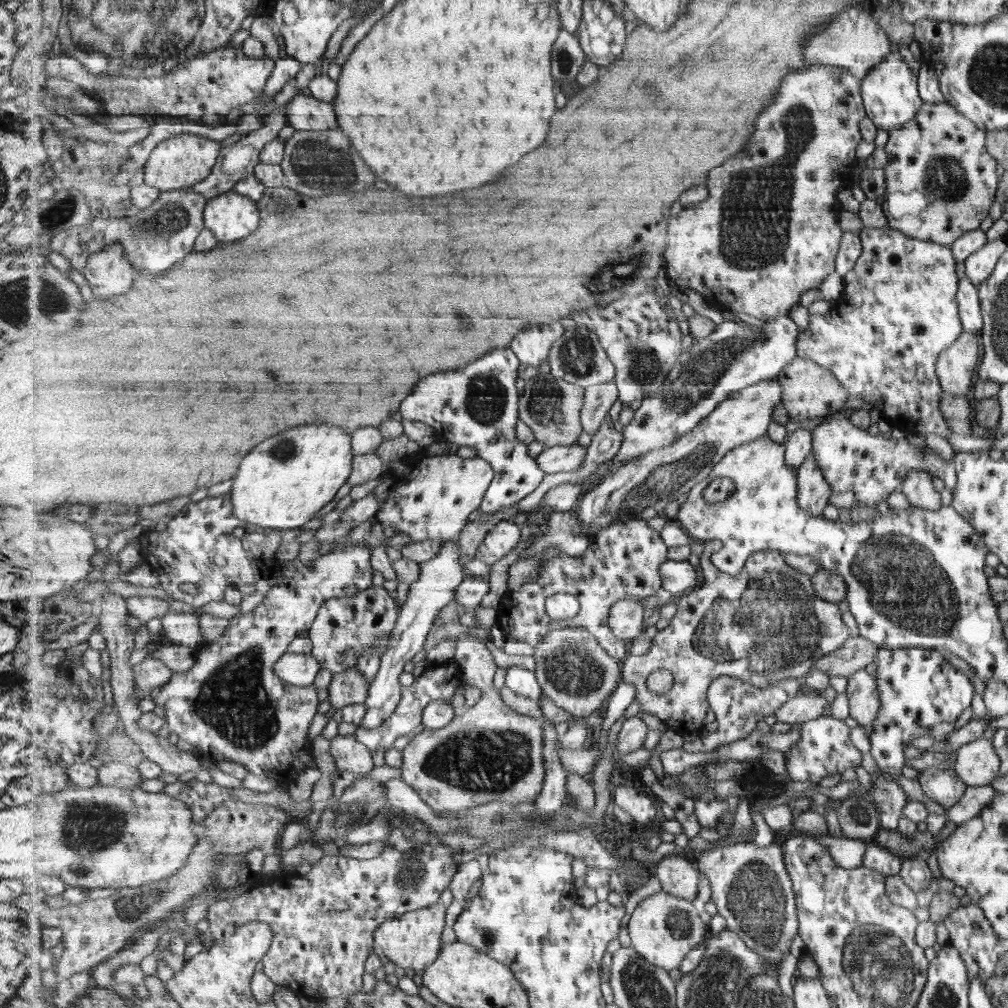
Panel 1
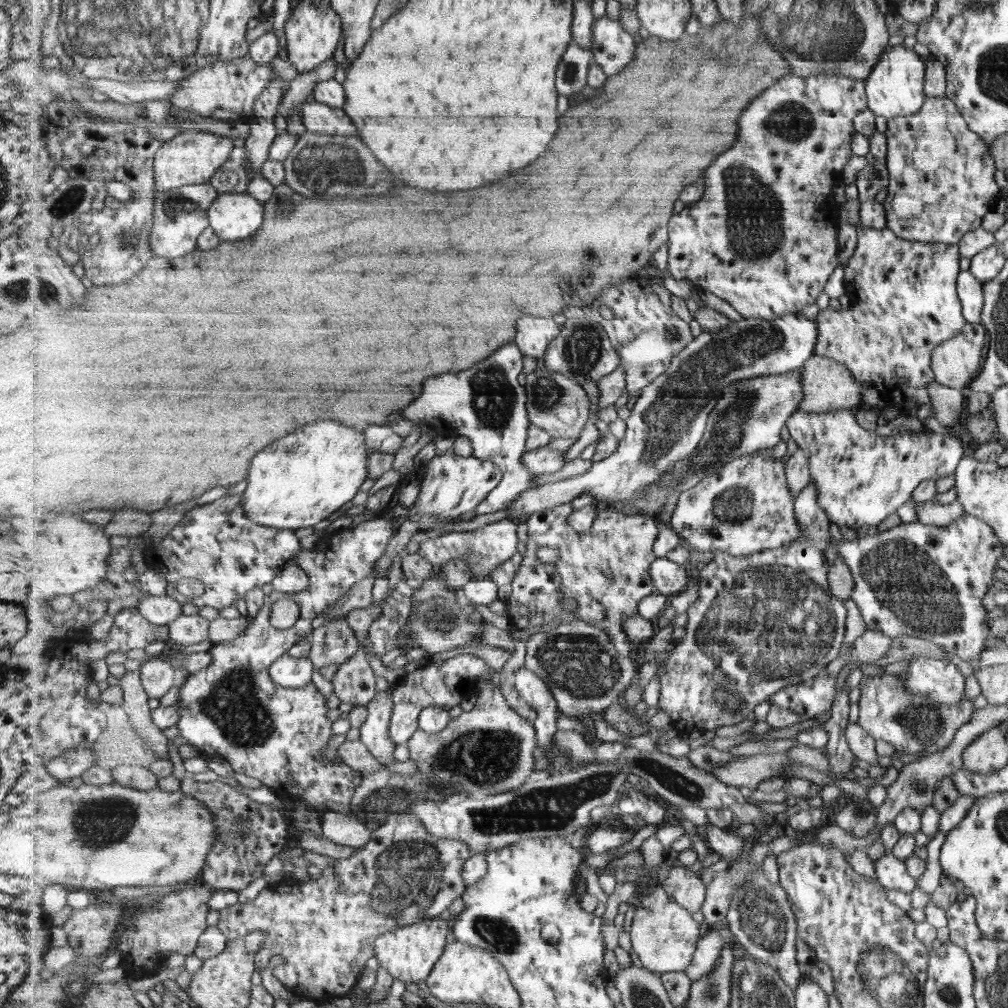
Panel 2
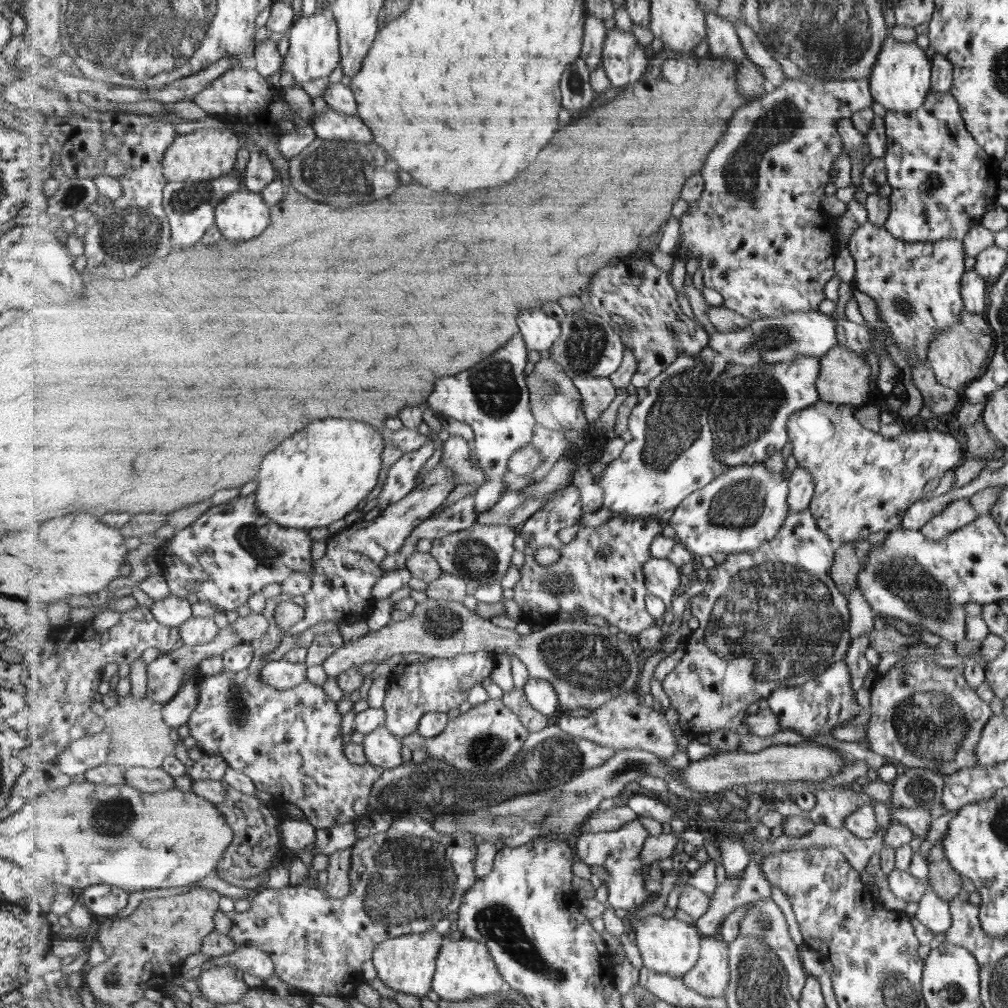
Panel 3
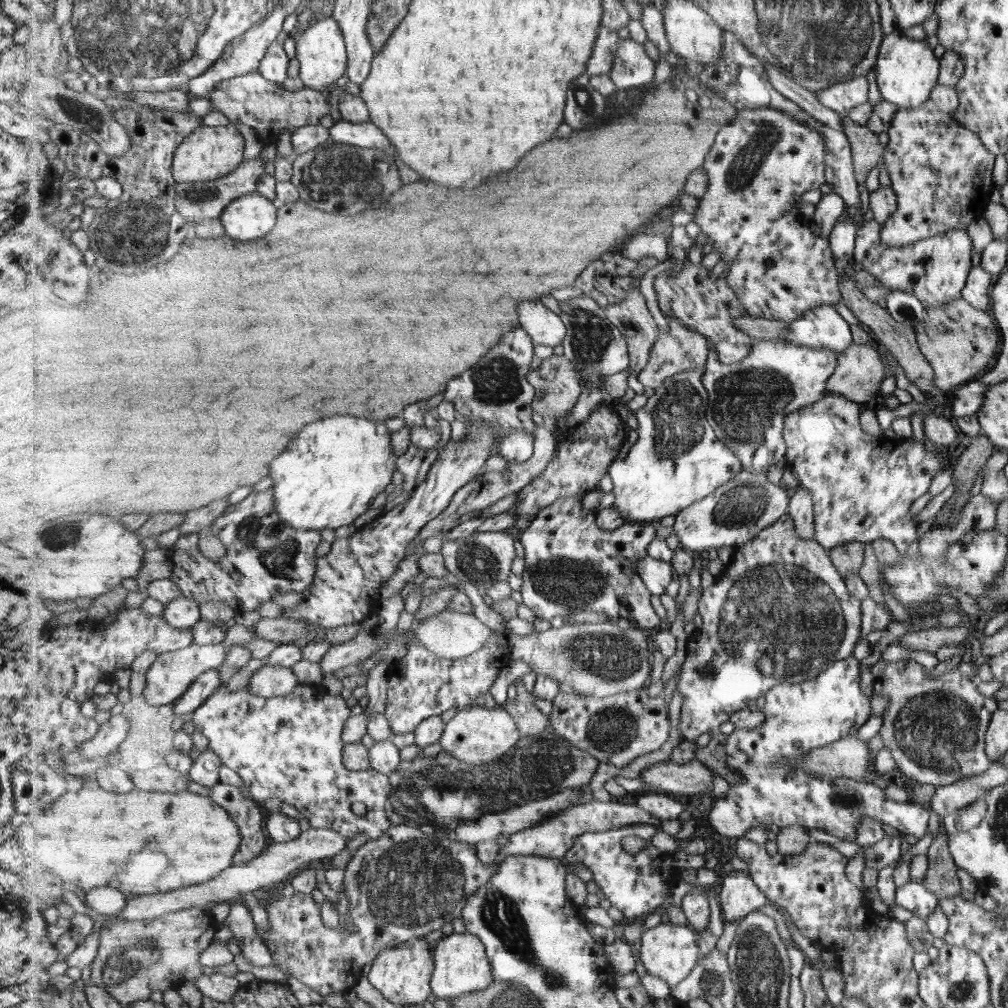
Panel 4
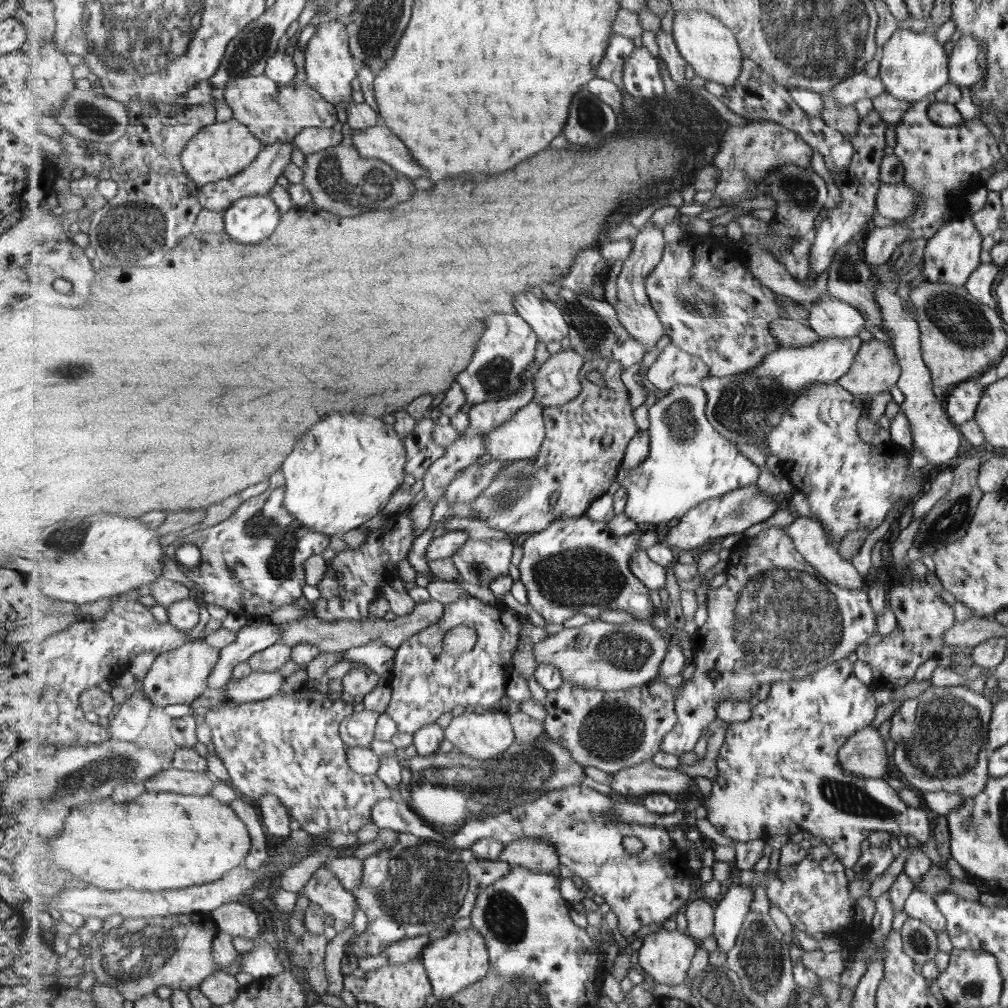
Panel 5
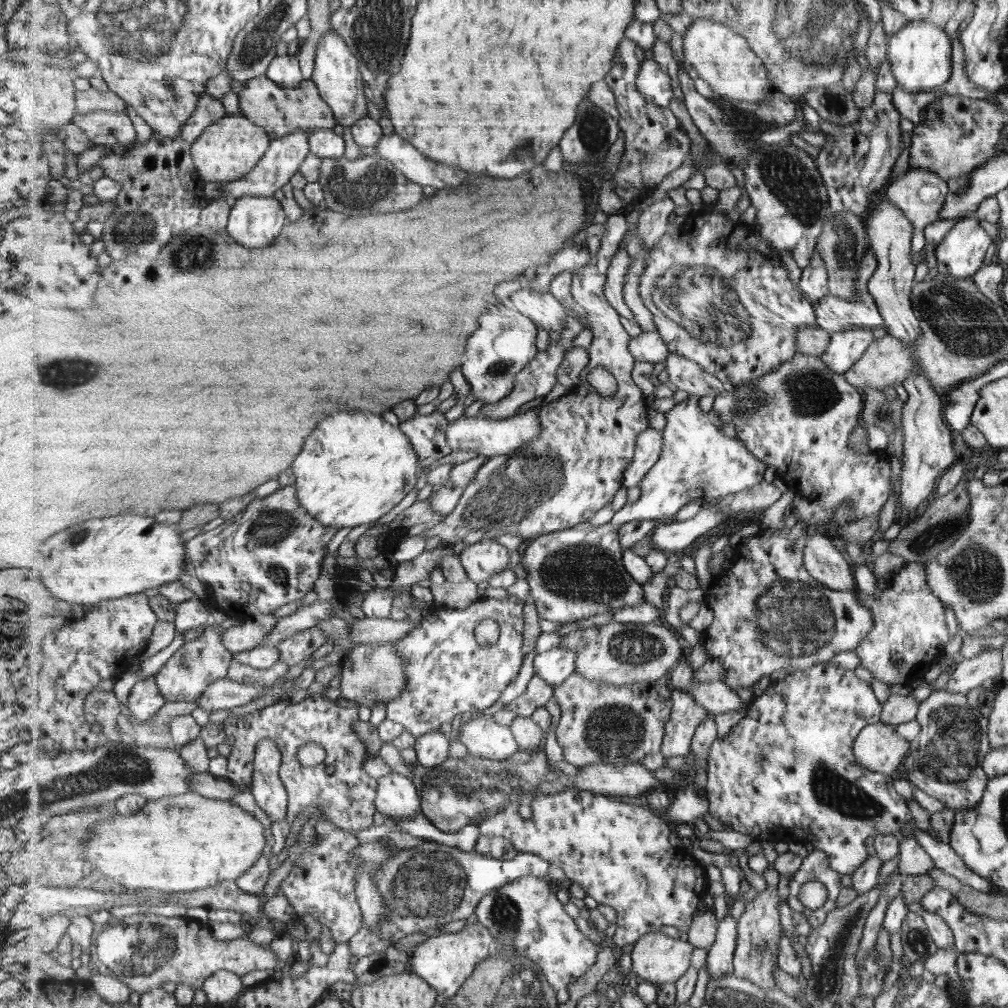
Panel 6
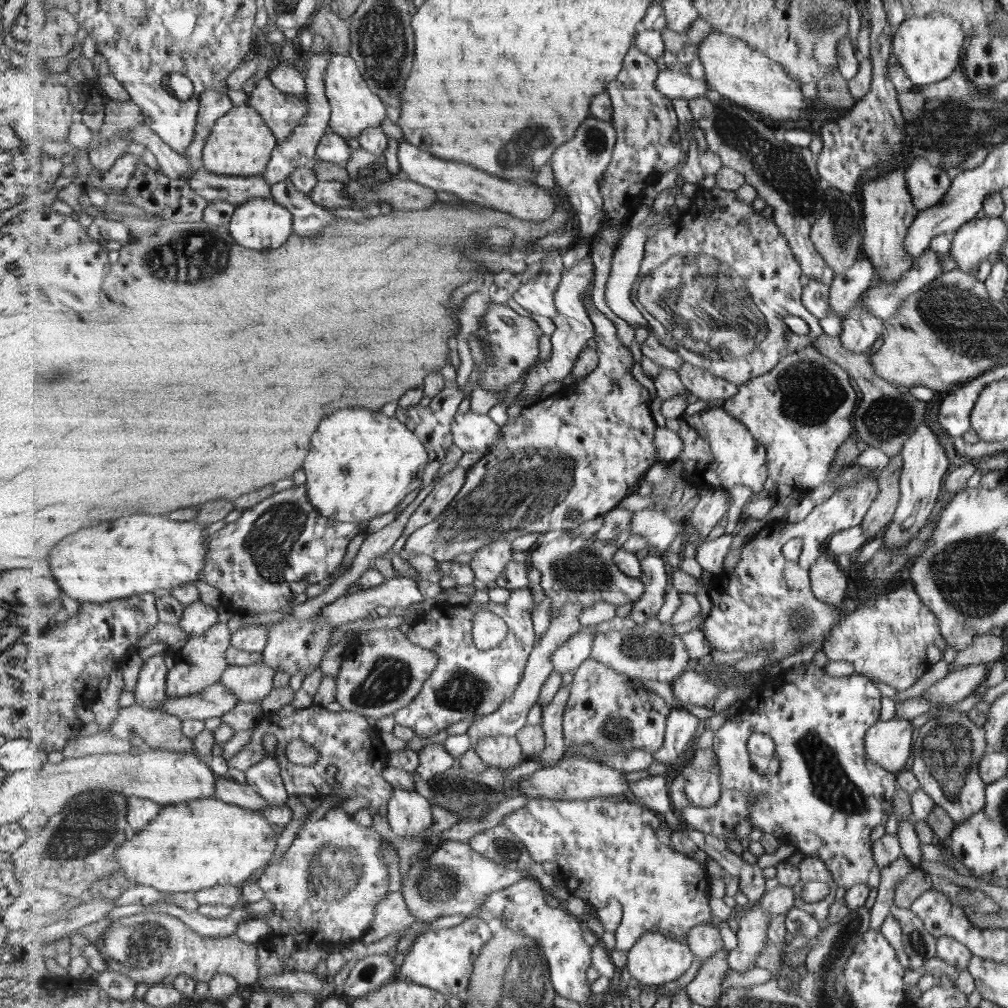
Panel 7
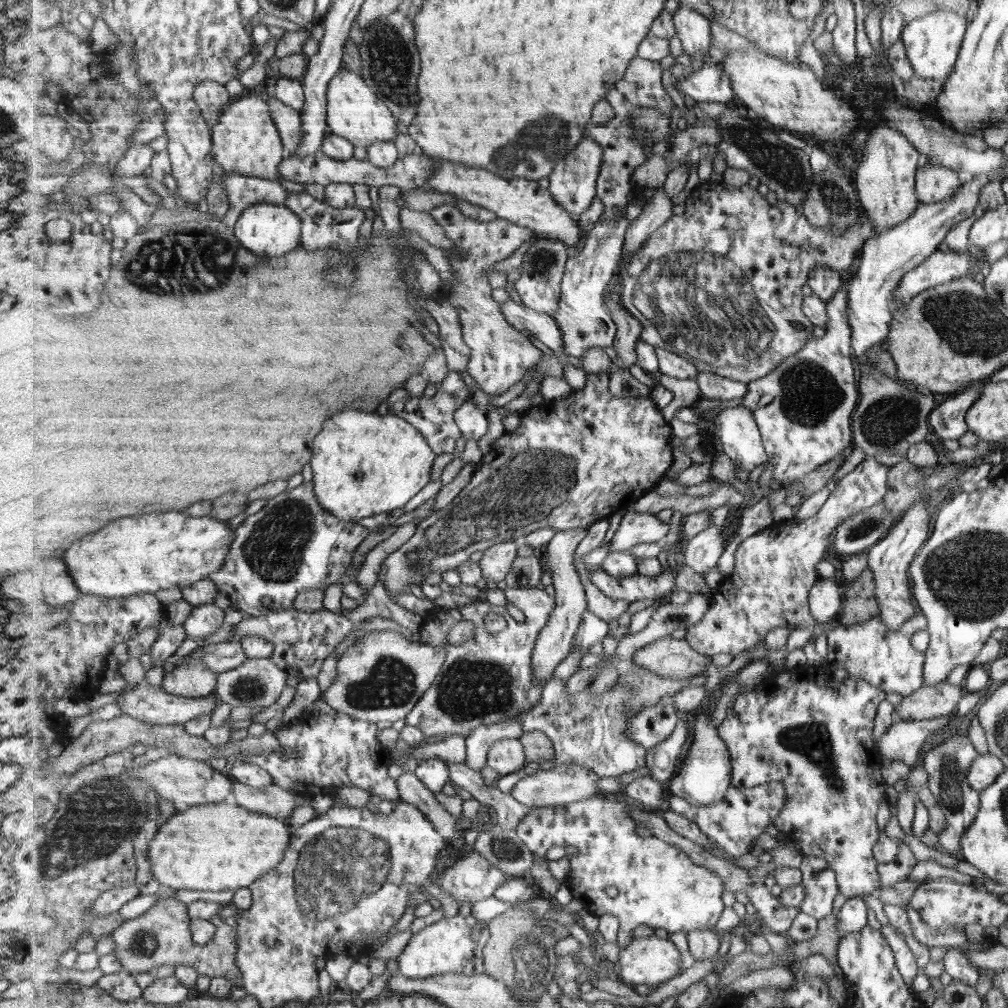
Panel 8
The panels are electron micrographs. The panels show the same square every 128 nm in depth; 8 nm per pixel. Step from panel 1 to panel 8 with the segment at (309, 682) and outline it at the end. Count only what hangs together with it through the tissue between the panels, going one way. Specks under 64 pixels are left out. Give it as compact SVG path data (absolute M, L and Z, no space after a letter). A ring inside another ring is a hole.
M140 684L133 689L122 692L116 700L117 707L120 707L122 715L133 716L141 722L149 724L180 724L189 722L201 714L211 714L215 708L215 698L221 698L217 694L202 698L181 697L167 693L160 688L151 688Z

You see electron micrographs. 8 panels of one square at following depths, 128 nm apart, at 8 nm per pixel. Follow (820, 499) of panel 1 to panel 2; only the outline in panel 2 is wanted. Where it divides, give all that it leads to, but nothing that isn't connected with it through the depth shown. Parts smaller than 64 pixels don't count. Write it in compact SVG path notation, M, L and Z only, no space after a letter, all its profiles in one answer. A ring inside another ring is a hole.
M811 478L811 484L796 496L796 514L797 520L800 521L803 537L795 539L793 543L789 543L783 547L770 548L761 552L756 552L755 555L746 557L736 557L728 552L713 553L713 560L699 572L699 590L698 598L695 602L691 602L687 610L687 624L685 625L685 636L680 640L671 655L665 659L663 666L659 668L658 674L660 679L660 698L659 710L665 711L671 718L671 723L679 733L688 734L690 732L700 731L715 731L719 726L735 726L741 724L747 719L748 714L753 714L755 706L761 702L769 702L770 697L781 691L783 687L796 686L800 683L805 683L809 679L816 678L825 673L827 668L840 657L842 648L844 647L844 639L847 632L848 608L845 606L845 601L833 595L831 587L829 587L829 570L831 565L827 564L827 550L831 548L831 530L829 530L830 518L824 508L821 508L819 490L815 485L815 480ZM767 604L773 606L773 612L767 612ZM781 610L781 612L779 612ZM769 672L770 674L767 674ZM717 689L724 689L735 697L744 701L743 712L730 712L726 710L724 704L718 704Z

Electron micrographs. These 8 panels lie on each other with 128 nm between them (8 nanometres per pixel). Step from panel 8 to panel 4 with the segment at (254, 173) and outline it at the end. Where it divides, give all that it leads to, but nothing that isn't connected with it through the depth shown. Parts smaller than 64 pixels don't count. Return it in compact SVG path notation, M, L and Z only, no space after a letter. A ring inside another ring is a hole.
M238 125L205 126L196 128L193 134L179 146L171 168L178 183L197 183L218 180L236 171L245 162L246 143Z

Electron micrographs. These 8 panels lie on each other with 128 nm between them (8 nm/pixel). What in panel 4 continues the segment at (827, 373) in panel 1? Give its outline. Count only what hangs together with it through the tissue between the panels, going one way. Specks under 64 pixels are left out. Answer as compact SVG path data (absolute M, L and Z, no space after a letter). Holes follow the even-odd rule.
M871 340L866 344L853 343L847 350L839 352L839 364L835 374L828 380L828 390L860 404L872 402L877 398L885 374L886 366Z

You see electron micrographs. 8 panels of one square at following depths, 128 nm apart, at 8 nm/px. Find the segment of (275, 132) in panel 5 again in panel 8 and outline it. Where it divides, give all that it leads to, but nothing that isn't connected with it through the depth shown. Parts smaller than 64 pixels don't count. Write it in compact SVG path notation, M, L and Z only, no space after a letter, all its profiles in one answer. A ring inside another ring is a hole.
M269 93L269 101L271 101L273 119L276 120L277 128L283 140L285 156L291 156L304 142L305 131L302 113L279 100L275 94Z

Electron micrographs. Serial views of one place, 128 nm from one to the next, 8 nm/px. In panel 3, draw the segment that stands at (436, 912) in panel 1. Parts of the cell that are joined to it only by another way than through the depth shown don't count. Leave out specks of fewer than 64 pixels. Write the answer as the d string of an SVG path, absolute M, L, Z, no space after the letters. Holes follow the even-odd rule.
M436 930L417 932L384 940L376 946L373 961L379 972L379 978L393 988L396 992L413 994L420 999L425 998L432 990L434 976L436 975L437 959L441 954L447 937Z

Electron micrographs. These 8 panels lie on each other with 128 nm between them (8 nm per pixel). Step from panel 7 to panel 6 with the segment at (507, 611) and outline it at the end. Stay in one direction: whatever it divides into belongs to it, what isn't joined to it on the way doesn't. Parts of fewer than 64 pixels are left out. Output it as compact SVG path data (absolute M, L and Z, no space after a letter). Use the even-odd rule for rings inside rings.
M514 595L501 599L495 604L495 616L503 618L500 622L501 637L496 646L482 648L475 644L475 612L477 620L487 617L487 598L474 602L469 608L457 609L451 607L437 607L432 610L419 626L412 630L399 641L396 646L400 656L406 660L406 674L408 675L408 686L406 692L393 703L386 706L387 717L395 722L401 723L405 731L416 737L425 736L430 732L437 731L443 724L453 723L457 716L469 712L475 714L486 708L491 708L505 688L519 676L523 662L525 662L525 620L523 620L523 608L525 599Z

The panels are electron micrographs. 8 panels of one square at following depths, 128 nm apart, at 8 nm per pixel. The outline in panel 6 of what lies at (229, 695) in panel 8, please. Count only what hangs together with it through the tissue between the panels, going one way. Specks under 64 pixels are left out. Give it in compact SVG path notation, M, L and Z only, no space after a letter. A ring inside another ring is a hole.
M233 660L227 678L235 682L241 682L240 684L264 687L279 682L279 679L287 674L289 667L287 664L279 662L268 670L257 670Z

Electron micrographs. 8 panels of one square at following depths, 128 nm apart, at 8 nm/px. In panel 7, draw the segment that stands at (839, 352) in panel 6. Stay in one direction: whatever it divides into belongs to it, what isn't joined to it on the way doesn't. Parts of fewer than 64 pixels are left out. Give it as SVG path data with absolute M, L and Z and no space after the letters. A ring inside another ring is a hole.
M855 305L843 321L844 330L840 334L842 345L853 353L869 353L871 346L884 334L883 320L873 315L873 311Z

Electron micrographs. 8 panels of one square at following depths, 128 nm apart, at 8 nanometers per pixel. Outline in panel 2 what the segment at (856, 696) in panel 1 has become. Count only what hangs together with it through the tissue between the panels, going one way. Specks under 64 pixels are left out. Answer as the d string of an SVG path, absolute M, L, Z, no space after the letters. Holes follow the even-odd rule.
M879 676L864 677L861 680L863 695L859 704L859 724L873 736L874 740L883 740L893 746L897 753L921 754L930 756L943 750L953 740L953 734L959 726L969 722L974 712L972 702L967 698L959 700L953 707L921 707L921 703L912 700L910 692L897 692L897 682L891 678L889 686L895 692L879 692Z

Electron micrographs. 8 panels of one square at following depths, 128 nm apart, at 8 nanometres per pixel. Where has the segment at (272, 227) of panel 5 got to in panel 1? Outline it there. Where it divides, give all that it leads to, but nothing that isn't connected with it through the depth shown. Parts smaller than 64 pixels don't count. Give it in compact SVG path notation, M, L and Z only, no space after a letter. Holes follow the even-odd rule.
M237 191L209 199L204 216L206 228L223 243L247 239L259 228L261 220L258 201Z

